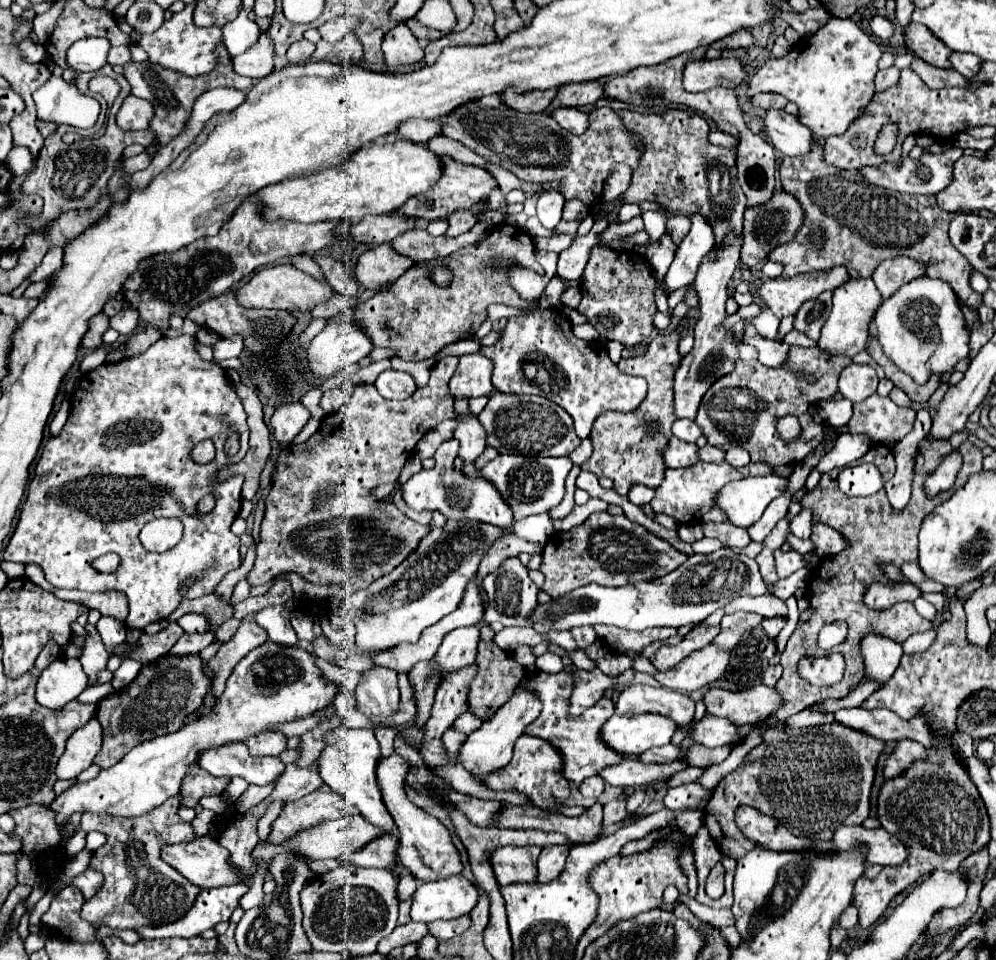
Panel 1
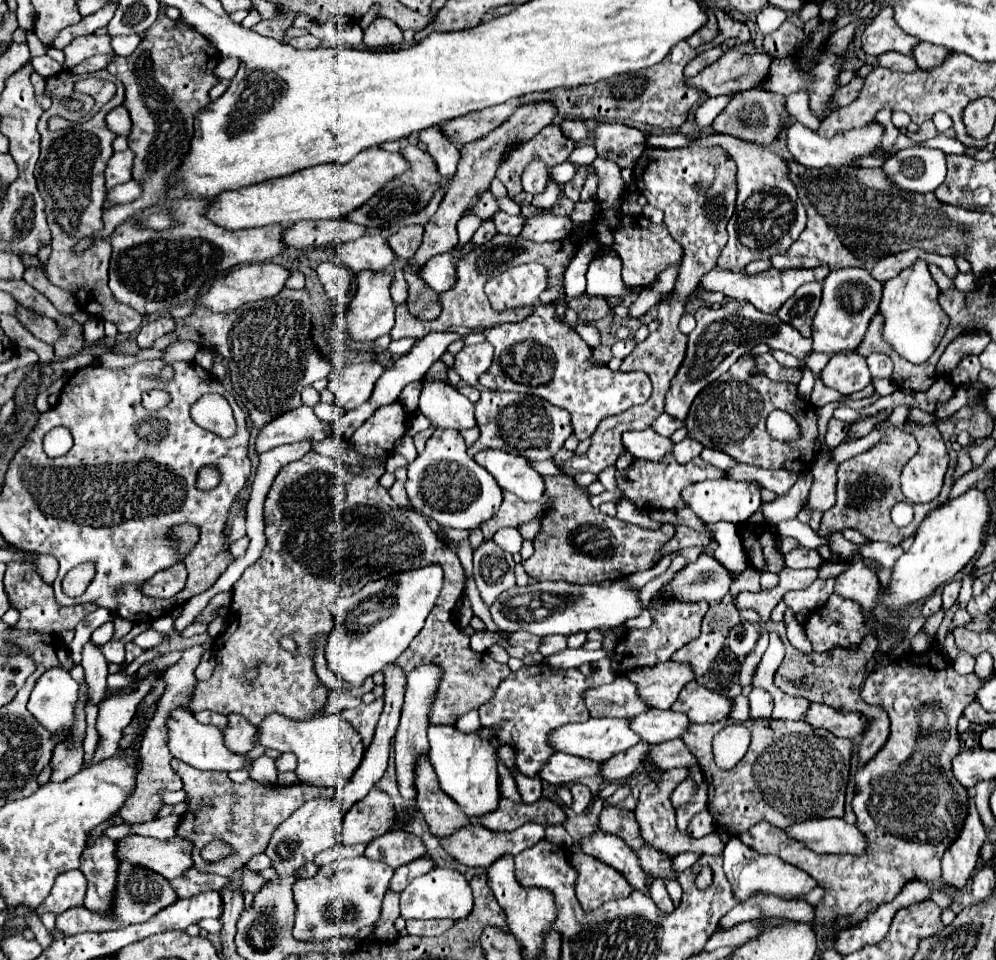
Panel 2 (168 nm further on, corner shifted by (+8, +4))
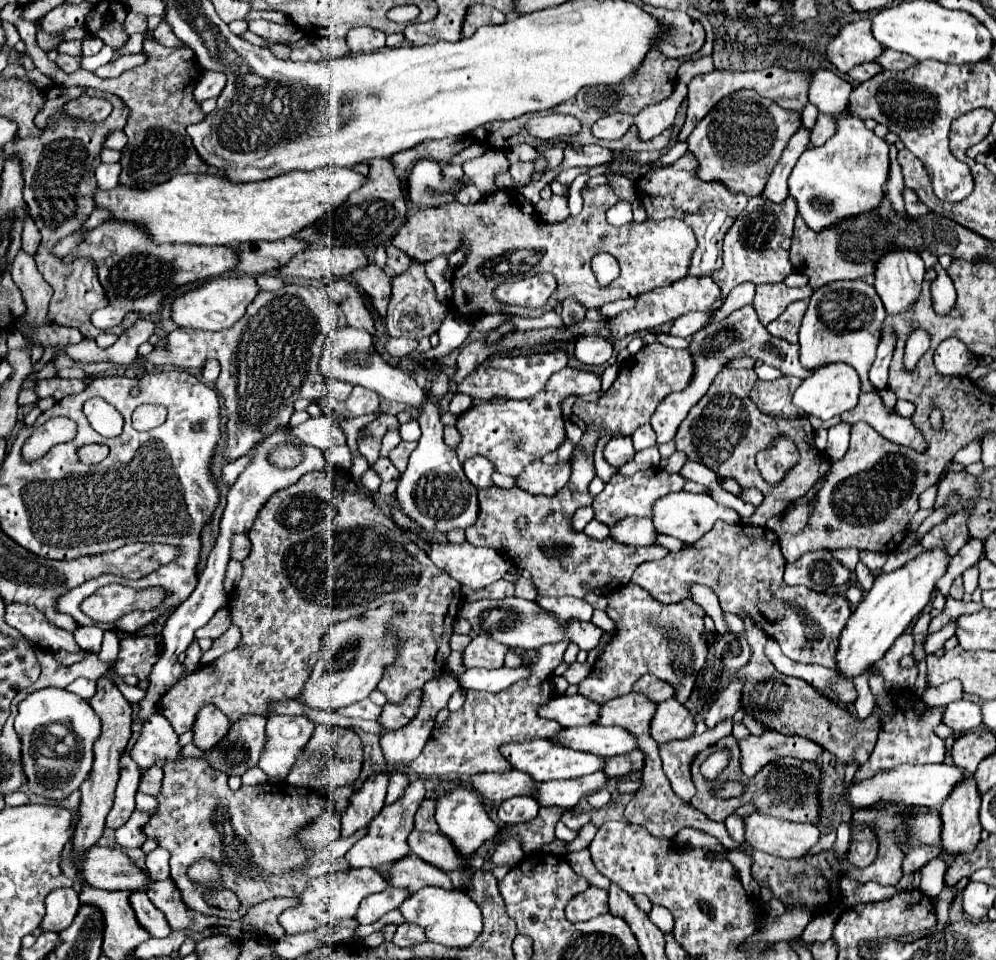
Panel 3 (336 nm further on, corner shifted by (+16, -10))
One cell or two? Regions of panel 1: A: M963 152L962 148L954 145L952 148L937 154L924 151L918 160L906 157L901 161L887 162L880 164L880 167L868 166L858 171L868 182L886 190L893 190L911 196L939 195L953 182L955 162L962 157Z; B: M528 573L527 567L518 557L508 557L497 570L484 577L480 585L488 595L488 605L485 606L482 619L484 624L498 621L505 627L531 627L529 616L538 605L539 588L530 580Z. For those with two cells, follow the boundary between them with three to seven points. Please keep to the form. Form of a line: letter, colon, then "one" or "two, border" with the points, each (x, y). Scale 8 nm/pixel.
A: one
B: one

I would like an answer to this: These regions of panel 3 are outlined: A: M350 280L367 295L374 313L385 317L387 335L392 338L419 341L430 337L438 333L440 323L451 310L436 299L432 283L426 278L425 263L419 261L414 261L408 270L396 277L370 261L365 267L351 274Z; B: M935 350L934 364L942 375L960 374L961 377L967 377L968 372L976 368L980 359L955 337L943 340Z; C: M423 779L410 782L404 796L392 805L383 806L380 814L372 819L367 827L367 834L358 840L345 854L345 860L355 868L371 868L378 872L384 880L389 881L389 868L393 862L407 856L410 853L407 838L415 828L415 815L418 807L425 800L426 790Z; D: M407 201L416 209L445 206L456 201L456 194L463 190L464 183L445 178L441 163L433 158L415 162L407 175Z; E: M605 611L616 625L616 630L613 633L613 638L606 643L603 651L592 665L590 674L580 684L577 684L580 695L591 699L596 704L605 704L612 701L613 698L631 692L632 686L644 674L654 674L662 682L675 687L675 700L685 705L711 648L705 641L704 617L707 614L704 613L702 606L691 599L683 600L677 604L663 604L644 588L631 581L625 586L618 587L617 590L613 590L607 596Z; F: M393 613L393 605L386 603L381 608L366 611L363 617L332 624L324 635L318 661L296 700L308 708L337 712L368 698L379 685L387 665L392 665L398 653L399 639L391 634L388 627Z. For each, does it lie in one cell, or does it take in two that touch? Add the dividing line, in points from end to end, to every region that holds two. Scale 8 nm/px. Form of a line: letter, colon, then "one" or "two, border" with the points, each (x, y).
A: two, border (393, 277), (389, 297), (385, 316)
B: one
C: one
D: one
E: one
F: one

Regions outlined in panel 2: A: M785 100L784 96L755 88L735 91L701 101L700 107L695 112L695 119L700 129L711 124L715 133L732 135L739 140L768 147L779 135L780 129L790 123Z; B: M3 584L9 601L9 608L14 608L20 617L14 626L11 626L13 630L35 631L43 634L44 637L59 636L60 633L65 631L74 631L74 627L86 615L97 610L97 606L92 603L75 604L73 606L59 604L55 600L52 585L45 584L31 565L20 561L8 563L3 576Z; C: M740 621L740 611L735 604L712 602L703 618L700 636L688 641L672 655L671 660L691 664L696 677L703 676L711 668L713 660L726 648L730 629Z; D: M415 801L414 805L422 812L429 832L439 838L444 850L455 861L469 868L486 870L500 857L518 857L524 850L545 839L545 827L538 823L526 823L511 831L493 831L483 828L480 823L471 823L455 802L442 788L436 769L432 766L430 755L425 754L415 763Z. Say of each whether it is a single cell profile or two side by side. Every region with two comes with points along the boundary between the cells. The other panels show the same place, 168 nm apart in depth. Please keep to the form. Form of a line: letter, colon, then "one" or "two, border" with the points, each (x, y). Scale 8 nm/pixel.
A: two, border (739, 93), (727, 103), (711, 124)
B: one
C: one
D: two, border (470, 822), (451, 835), (440, 839)

